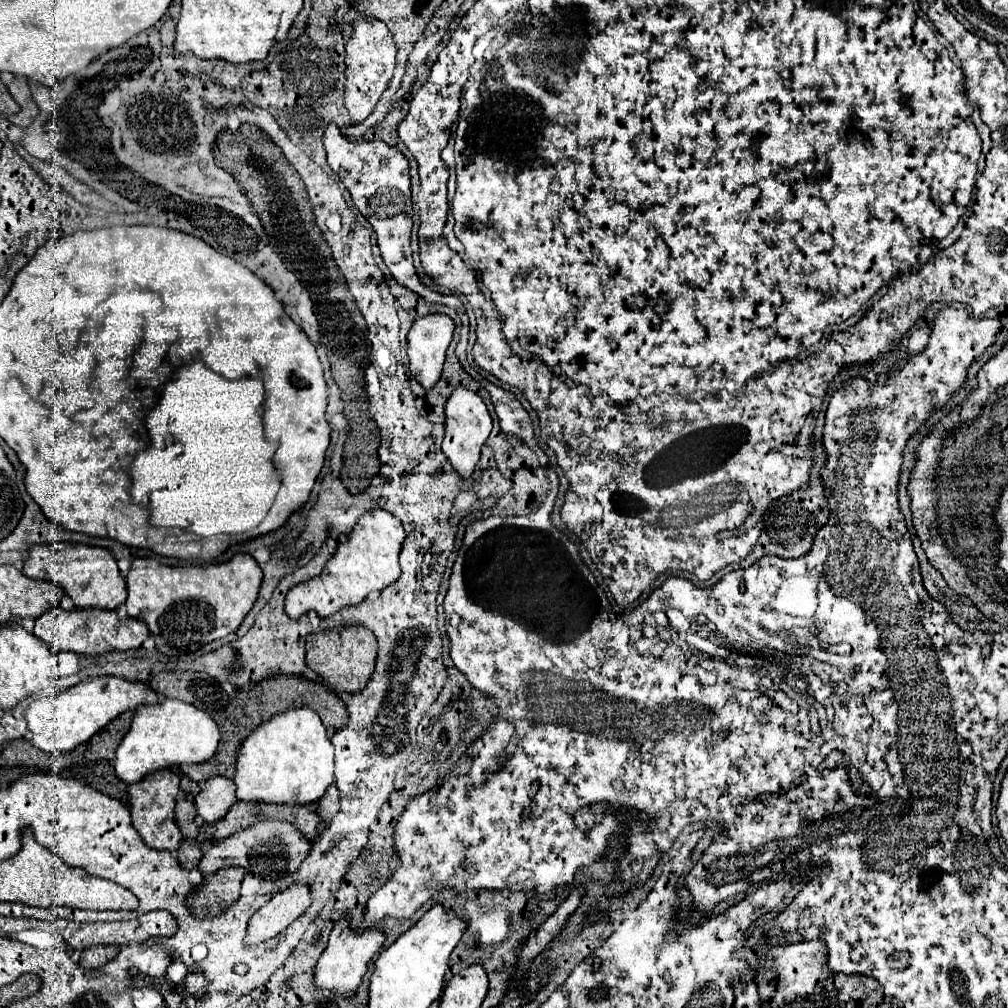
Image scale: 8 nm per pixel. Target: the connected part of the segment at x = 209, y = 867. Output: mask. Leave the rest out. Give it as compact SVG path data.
M266 819L262 823L256 823L254 827L246 827L244 831L238 831L236 835L214 845L214 865L212 865L212 849L210 849L200 859L198 871L202 875L210 875L224 867L242 867L260 879L280 879L280 877L288 877L294 871L298 871L300 865L294 857L298 855L298 859L304 861L308 857L310 847L312 847L310 841L304 839L304 835L300 835L300 831L292 823Z

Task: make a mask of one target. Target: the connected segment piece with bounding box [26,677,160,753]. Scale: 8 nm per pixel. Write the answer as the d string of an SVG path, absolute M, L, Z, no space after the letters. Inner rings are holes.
M94 677L82 681L76 687L70 687L62 695L42 697L32 701L30 707L26 709L26 721L32 733L32 745L48 753L68 753L78 745L90 741L100 729L104 729L124 711L134 711L140 705L154 705L160 701L156 691L152 691L148 685L138 681L106 677L104 683L106 685L102 687L102 679Z

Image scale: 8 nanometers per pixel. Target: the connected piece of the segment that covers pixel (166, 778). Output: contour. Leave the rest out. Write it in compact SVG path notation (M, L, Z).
M168 769L146 775L142 781L128 787L132 825L140 833L142 841L152 849L176 851L178 845L180 845L182 835L180 835L180 829L174 821L174 805L176 805L178 791L180 791L180 777L172 771L168 771Z

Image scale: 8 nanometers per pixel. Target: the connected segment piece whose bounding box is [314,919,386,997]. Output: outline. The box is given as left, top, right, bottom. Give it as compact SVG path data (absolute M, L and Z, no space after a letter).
M338 919L334 923L334 929L330 933L328 939L328 947L324 949L322 957L318 959L318 967L316 967L316 975L314 981L320 989L328 989L334 991L336 995L344 995L350 997L358 991L358 985L362 981L362 975L368 969L368 963L372 961L372 957L380 951L382 943L384 943L386 935L382 931L376 929L362 929L358 933L354 933L350 929L350 919Z

